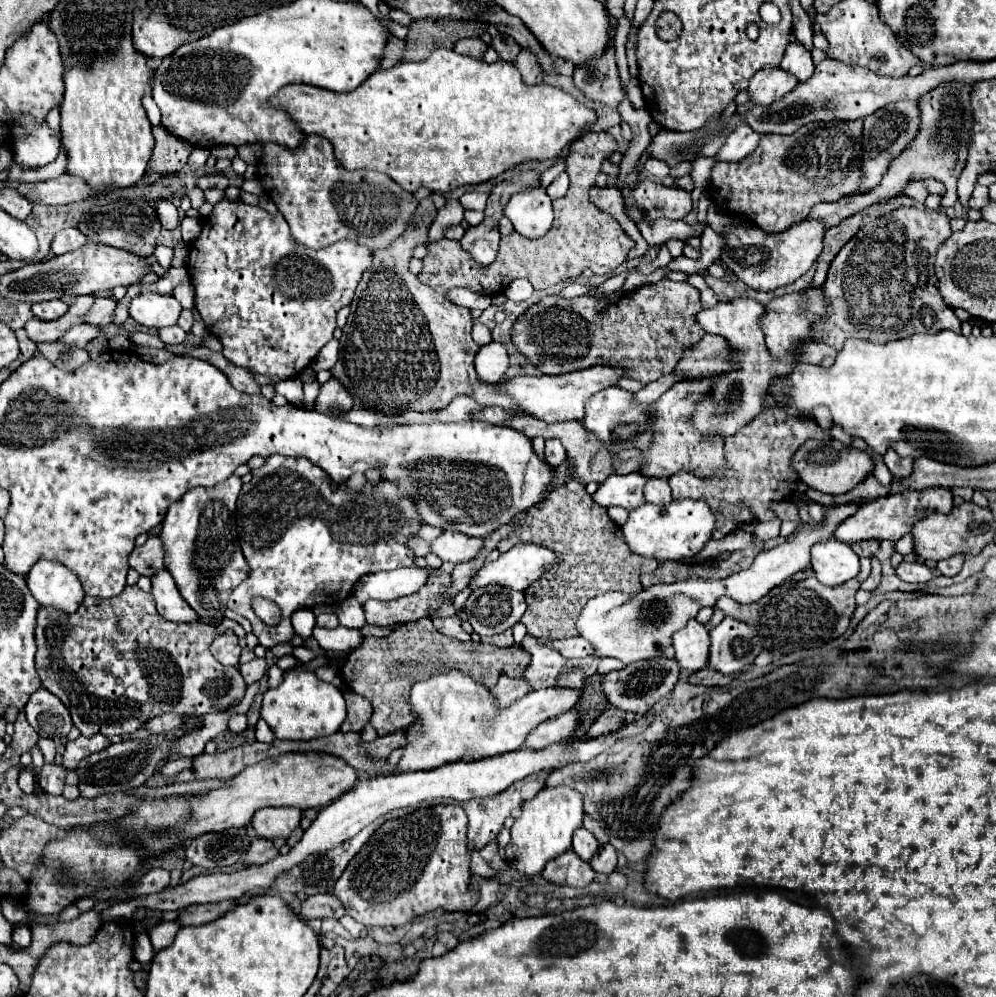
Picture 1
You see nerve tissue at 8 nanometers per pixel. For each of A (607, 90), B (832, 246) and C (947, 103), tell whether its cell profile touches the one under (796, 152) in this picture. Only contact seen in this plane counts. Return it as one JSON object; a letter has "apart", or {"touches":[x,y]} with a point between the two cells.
{"A":"apart","B":"apart","C":{"touches":[830,201]}}

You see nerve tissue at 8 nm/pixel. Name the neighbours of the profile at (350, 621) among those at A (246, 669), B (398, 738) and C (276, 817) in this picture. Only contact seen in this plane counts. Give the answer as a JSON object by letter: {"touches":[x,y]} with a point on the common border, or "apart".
{"A":"apart","B":"apart","C":"apart"}

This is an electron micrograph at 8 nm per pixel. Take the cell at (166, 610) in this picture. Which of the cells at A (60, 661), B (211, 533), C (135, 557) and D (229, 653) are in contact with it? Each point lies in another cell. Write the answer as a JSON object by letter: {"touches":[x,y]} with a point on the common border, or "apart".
{"A":{"touches":[167,618]},"B":{"touches":[180,593]},"C":{"touches":[157,572]},"D":"apart"}

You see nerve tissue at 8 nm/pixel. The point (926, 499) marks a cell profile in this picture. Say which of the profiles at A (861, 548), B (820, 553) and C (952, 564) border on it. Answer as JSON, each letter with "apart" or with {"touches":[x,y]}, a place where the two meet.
{"A":{"touches":[870,539]},"B":{"touches":[841,540]},"C":"apart"}

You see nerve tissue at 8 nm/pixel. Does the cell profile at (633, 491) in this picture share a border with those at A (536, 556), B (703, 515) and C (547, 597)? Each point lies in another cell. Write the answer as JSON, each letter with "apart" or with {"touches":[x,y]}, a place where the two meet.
{"A":"apart","B":{"touches":[638,506]},"C":{"touches":[598,504]}}

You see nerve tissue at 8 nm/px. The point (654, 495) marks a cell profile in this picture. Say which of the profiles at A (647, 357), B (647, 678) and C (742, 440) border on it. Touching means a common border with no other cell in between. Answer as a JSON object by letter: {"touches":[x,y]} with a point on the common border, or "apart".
{"A":"apart","B":"apart","C":{"touches":[671,489]}}

